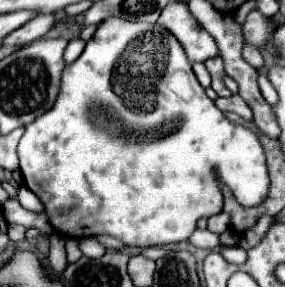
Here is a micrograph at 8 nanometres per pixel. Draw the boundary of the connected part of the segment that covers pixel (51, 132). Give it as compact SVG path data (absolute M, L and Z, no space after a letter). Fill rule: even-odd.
M119 17L105 19L87 41L81 57L65 67L55 105L25 127L19 141L19 159L23 183L41 199L49 223L59 235L83 239L107 233L129 247L187 241L201 217L223 211L217 177L233 191L243 207L259 205L269 191L265 155L257 135L229 123L205 95L181 43L157 23L135 23ZM175 71L189 75L195 89L193 99L177 99L167 87L169 75ZM173 121L177 121L177 127L169 127Z

